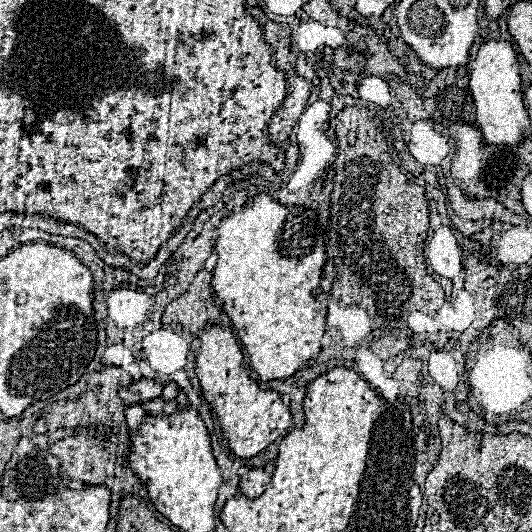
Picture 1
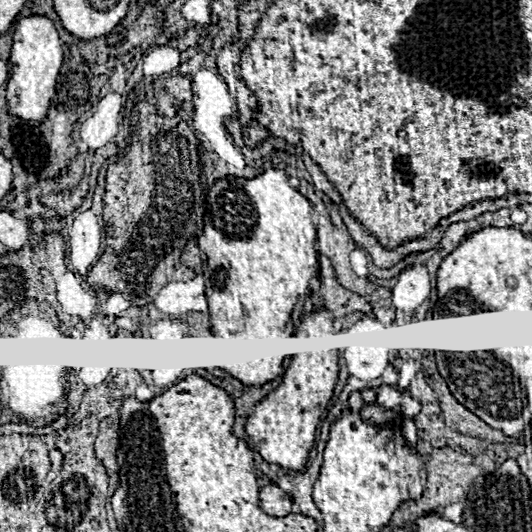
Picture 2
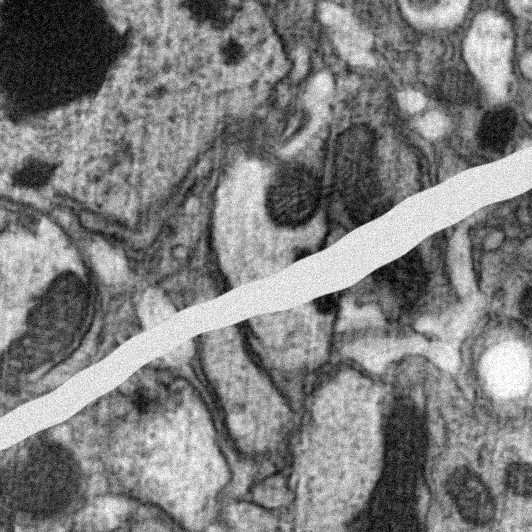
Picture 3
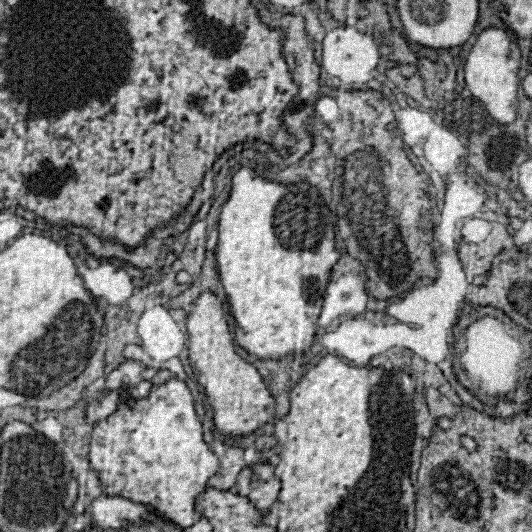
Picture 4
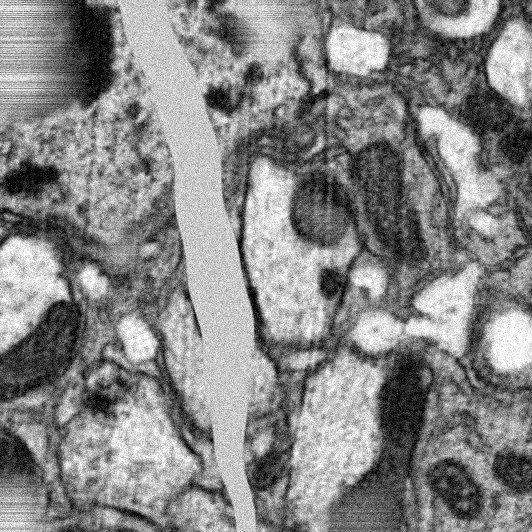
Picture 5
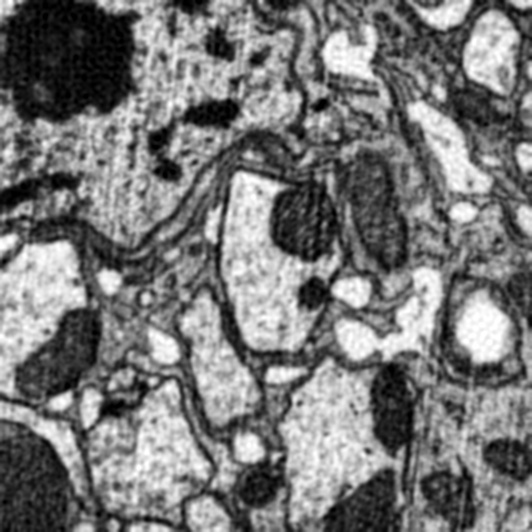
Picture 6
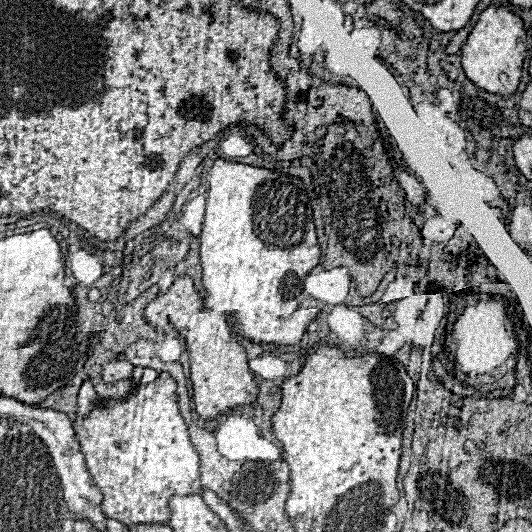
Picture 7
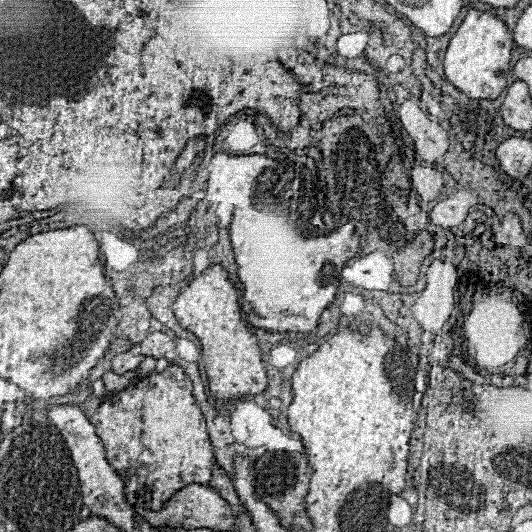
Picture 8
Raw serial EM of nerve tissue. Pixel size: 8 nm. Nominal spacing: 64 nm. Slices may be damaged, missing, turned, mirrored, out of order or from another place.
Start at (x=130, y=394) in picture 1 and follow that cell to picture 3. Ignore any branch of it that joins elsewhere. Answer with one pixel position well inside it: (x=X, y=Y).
(x=144, y=378)

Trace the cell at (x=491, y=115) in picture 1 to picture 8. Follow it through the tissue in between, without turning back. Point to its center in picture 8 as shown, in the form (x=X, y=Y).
(x=477, y=61)

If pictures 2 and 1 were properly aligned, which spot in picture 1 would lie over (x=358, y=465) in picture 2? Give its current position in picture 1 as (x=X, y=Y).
(x=174, y=445)

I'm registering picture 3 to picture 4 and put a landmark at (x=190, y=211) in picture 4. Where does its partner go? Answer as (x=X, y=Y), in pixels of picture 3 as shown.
(x=184, y=184)

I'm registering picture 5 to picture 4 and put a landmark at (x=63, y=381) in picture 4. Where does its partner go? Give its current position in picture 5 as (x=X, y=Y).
(x=42, y=386)

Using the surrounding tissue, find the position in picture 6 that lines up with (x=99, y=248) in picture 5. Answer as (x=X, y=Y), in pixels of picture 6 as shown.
(x=119, y=255)

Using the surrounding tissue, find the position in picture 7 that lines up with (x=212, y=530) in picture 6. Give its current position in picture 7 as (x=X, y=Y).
(x=204, y=531)

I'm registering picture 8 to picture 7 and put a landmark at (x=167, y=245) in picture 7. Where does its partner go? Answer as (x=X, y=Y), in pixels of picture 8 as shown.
(x=198, y=242)

